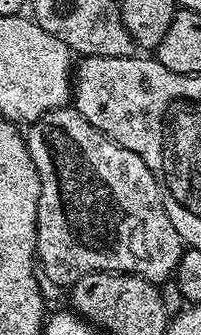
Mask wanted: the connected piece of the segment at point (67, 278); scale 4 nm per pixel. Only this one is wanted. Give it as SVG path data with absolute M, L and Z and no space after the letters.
M72 106L45 112L29 128L26 145L40 174L36 257L40 271L59 286L73 286L89 272L120 272L155 282L171 279L184 245L162 209L158 183L145 162L132 150L124 150L109 140Z

